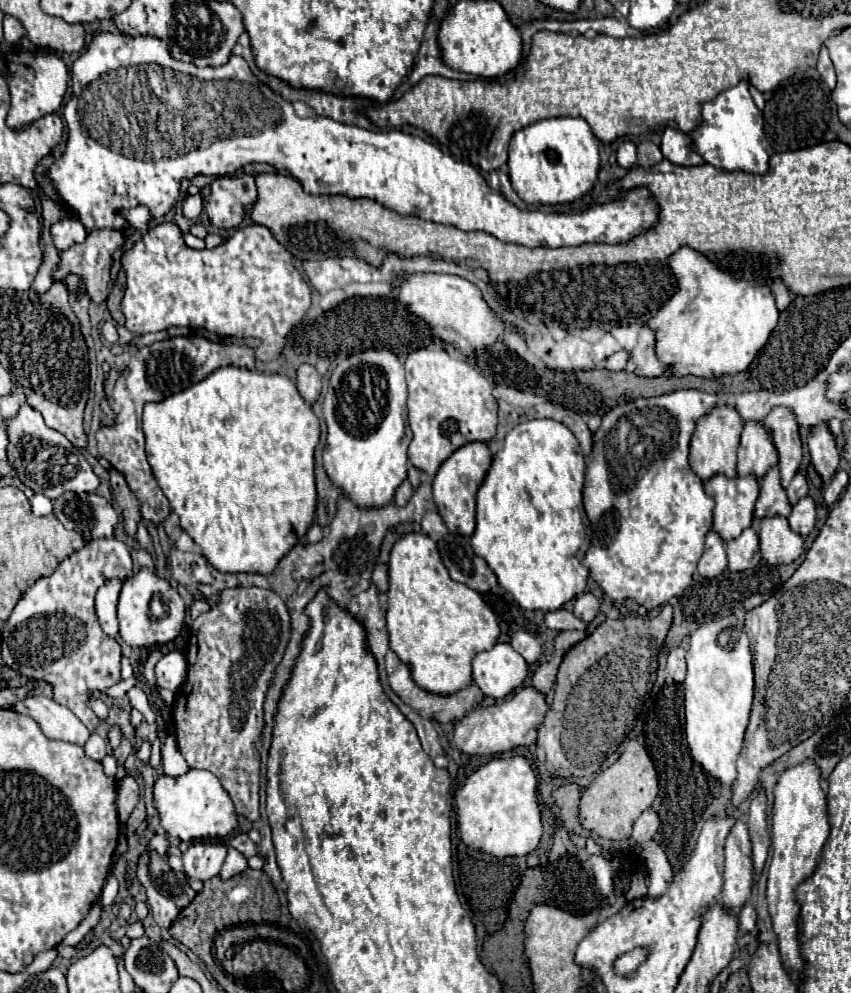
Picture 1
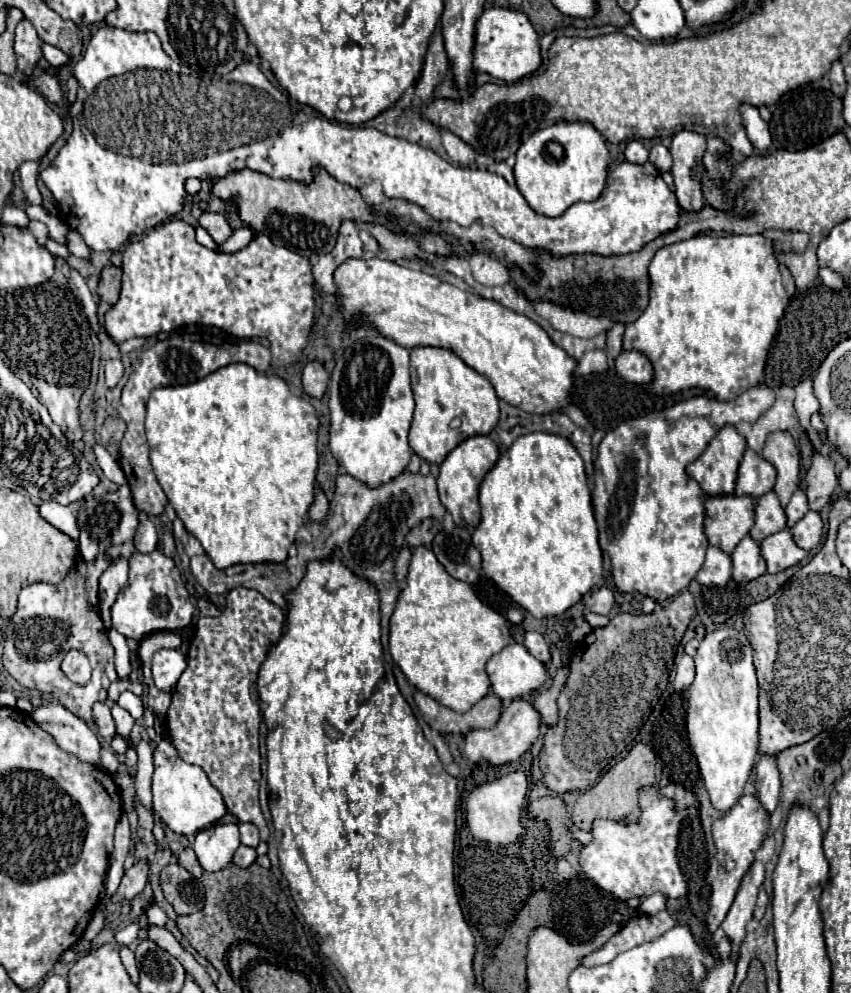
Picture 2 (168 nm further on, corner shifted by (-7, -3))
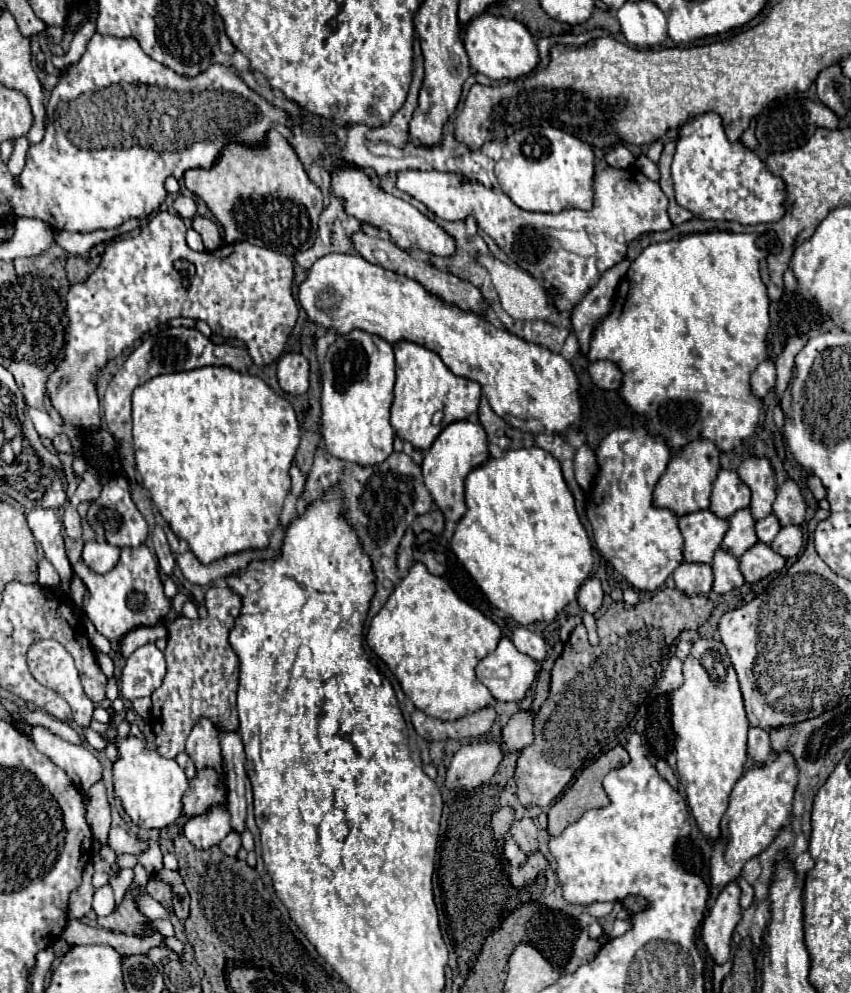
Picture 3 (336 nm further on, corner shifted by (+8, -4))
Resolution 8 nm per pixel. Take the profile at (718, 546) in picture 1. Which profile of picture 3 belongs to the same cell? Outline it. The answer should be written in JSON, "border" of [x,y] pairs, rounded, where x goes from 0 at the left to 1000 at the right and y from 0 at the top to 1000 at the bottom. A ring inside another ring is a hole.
{"border":[[[800,567],[791,583],[796,593],[805,599],[833,599],[838,591],[838,573],[828,567]]]}

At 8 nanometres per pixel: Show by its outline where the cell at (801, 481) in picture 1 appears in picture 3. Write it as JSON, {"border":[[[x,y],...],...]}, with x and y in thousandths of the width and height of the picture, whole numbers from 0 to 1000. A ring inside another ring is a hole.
{"border":[[[906,517],[906,519],[901,519],[899,523],[894,523],[894,525],[890,525],[890,541],[892,541],[892,545],[894,547],[906,547],[908,543],[911,543],[911,539],[915,537],[915,533],[918,533],[918,527],[915,527],[915,523]]]}

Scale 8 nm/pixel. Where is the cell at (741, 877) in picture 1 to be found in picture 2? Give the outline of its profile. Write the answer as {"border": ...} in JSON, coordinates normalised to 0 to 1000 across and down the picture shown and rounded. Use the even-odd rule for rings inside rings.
{"border":[[[886,868],[870,890],[870,896],[865,900],[865,906],[855,922],[846,931],[851,941],[863,953],[870,953],[870,949],[877,943],[877,931],[884,926],[884,918],[888,914],[888,902],[891,902],[895,888],[898,888],[898,872],[893,868]]]}

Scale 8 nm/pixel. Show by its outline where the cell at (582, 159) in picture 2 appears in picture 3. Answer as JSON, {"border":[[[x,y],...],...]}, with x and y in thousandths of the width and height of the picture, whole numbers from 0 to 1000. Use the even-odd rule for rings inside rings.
{"border":[[[617,128],[596,138],[591,158],[582,164],[582,176],[589,190],[600,202],[617,212],[657,215],[666,208],[694,210],[699,156],[692,145],[652,130],[652,128]]]}

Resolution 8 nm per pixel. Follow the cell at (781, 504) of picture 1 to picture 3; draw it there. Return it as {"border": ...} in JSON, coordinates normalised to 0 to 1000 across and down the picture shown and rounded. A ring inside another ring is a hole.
{"border":[[[880,511],[868,513],[857,523],[857,535],[852,537],[847,553],[861,557],[864,561],[871,561],[887,547],[890,547],[890,537],[887,537],[887,523],[882,519],[882,513]]]}

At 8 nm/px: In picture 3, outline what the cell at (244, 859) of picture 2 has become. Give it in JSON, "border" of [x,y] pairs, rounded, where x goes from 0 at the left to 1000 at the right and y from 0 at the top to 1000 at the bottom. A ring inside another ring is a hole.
{"border":[[[271,837],[271,839],[257,849],[257,855],[260,855],[264,861],[276,863],[278,857],[283,855],[283,843],[281,843],[281,839],[274,839],[274,837]]]}

